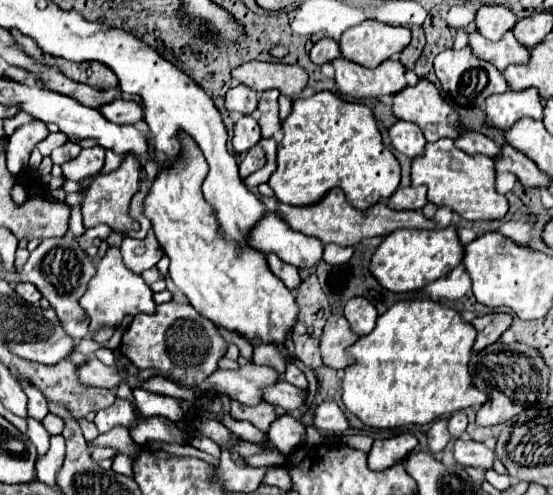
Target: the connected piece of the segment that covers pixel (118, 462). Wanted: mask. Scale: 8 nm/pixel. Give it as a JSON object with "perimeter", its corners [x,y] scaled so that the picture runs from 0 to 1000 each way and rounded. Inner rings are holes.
{"perimeter":[[[215,917],[212,925],[204,925],[204,949],[226,962],[241,962],[241,925],[233,925],[230,917]]]}

